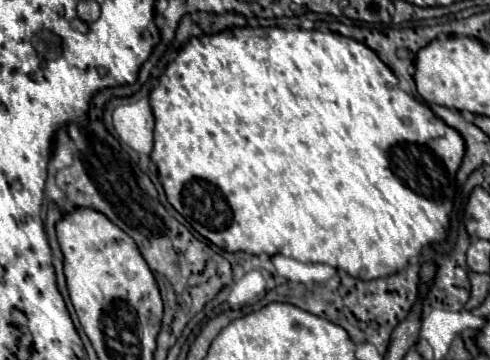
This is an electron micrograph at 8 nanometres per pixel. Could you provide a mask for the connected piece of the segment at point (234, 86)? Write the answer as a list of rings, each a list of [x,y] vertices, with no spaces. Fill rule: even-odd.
[[[236,27],[236,31],[230,29],[216,35],[192,37],[158,80],[158,87],[150,93],[150,107],[156,119],[154,149],[150,159],[158,167],[160,183],[170,205],[214,245],[232,253],[280,253],[302,263],[326,263],[350,273],[352,277],[370,281],[400,271],[410,255],[418,255],[422,247],[446,237],[456,191],[456,169],[464,157],[464,139],[458,131],[436,117],[426,103],[402,91],[396,75],[368,45],[344,35],[322,33],[316,29]]]

